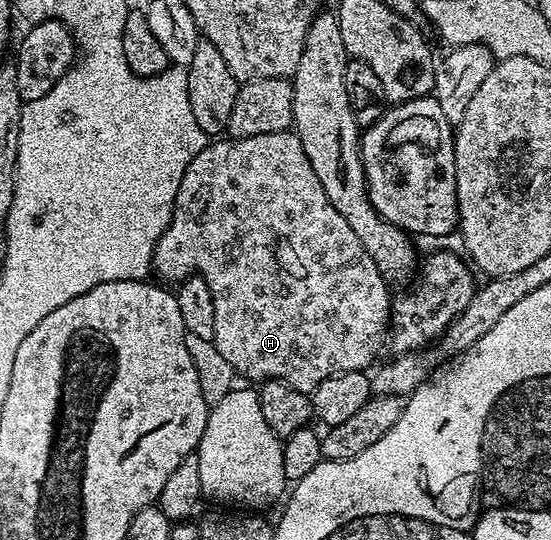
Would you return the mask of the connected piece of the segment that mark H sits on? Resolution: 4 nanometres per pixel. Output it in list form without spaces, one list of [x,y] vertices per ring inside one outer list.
[[[292,130],[254,134],[254,138],[241,140],[216,138],[204,147],[202,154],[198,154],[194,162],[186,166],[186,174],[182,174],[182,182],[174,198],[172,217],[162,238],[158,238],[152,255],[152,272],[160,275],[161,281],[183,282],[195,275],[204,279],[214,298],[214,341],[218,351],[226,358],[237,377],[245,376],[248,380],[256,380],[255,382],[281,380],[294,386],[294,390],[310,394],[319,384],[326,382],[326,378],[371,369],[377,363],[376,355],[379,354],[380,347],[386,344],[386,337],[390,332],[394,299],[393,293],[388,293],[390,285],[378,270],[374,258],[370,258],[362,242],[358,242],[358,234],[350,230],[346,218],[342,218],[342,214],[338,214],[338,210],[330,206],[330,198],[326,198],[326,190],[322,190],[322,182],[318,182],[318,174],[314,174],[314,166],[310,166],[310,158],[306,158],[306,150],[302,150],[302,142]]]

